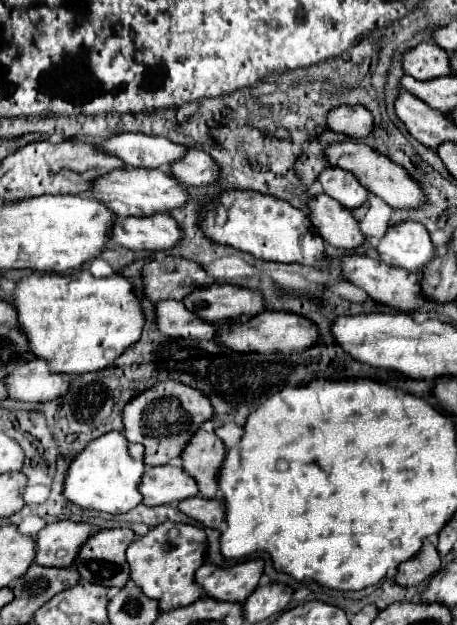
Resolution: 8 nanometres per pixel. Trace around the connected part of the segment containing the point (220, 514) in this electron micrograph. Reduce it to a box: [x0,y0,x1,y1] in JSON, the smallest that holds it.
[178,497,226,529]

